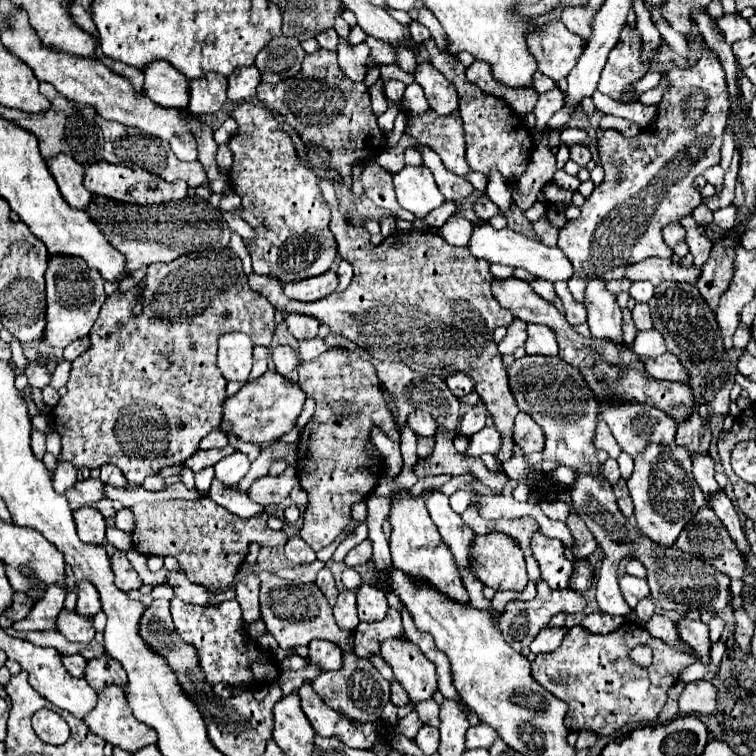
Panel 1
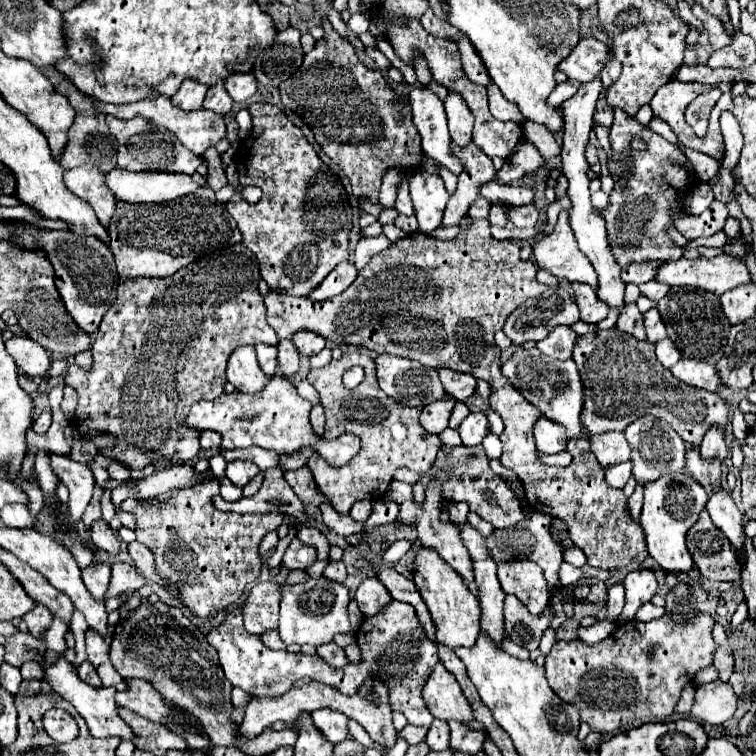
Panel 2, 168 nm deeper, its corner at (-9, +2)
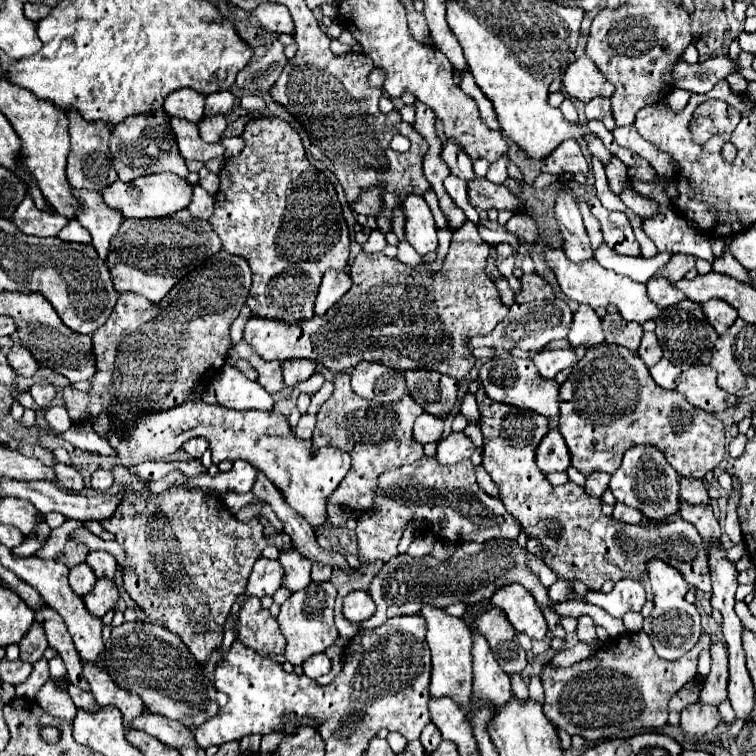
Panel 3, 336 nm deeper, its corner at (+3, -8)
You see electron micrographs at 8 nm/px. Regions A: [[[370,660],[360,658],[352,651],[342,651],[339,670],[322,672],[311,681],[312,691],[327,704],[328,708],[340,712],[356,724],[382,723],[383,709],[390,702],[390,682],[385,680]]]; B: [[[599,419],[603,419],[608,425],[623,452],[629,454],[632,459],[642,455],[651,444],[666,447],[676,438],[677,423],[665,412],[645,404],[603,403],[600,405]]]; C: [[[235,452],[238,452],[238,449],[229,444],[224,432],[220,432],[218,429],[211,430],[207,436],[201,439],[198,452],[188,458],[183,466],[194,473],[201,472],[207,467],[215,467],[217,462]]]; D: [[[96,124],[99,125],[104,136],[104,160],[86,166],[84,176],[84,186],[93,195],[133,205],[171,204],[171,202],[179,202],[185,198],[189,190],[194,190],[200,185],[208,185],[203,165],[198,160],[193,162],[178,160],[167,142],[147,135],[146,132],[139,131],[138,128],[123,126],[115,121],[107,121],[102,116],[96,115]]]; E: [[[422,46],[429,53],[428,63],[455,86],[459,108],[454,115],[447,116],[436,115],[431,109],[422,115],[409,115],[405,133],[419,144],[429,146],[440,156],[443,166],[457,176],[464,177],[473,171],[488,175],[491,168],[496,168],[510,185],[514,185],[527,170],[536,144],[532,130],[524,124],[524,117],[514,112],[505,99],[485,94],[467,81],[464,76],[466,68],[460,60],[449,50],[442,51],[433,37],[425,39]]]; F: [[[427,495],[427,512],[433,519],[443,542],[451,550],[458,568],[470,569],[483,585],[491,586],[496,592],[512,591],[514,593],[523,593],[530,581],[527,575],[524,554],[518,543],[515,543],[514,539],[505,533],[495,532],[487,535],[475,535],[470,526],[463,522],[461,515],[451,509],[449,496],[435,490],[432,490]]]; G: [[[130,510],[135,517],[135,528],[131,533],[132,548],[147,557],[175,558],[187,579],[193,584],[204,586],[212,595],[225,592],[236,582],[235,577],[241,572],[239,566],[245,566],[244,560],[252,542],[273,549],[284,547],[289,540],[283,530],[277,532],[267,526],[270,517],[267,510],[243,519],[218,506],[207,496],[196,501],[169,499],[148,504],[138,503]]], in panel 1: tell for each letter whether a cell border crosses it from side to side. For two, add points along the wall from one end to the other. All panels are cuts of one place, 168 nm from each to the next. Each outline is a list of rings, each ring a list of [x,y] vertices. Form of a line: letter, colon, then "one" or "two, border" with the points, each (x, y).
A: one
B: one
C: two, border (228, 444), (220, 448), (199, 449)
D: two, border (103, 160), (108, 163), (131, 168), (147, 169), (168, 181), (182, 179), (190, 189)
E: two, border (456, 112), (459, 114), (463, 128), (465, 159), (473, 170)
F: two, border (476, 535), (470, 548), (470, 569)
G: one

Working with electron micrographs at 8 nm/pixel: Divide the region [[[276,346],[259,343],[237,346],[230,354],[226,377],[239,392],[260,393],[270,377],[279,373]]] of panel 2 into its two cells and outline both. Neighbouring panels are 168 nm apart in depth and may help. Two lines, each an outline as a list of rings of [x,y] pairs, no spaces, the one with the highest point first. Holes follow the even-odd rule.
[[[259,343],[255,345],[255,351],[259,366],[264,374],[267,374],[268,377],[272,377],[279,373],[277,361],[278,350],[276,346]]]
[[[255,345],[237,346],[232,351],[227,363],[226,377],[236,390],[248,394],[260,393],[270,380],[259,366]]]

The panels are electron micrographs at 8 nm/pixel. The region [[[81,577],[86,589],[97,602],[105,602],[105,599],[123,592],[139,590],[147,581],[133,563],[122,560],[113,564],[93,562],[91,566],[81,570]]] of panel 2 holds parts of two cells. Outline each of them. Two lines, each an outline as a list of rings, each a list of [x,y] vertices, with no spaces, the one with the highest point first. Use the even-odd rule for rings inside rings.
[[[118,560],[111,564],[111,580],[106,591],[105,599],[118,596],[123,592],[139,590],[146,585],[146,579],[130,561]]]
[[[93,562],[81,570],[81,577],[92,598],[97,602],[105,602],[106,591],[111,580],[111,564],[108,562]]]

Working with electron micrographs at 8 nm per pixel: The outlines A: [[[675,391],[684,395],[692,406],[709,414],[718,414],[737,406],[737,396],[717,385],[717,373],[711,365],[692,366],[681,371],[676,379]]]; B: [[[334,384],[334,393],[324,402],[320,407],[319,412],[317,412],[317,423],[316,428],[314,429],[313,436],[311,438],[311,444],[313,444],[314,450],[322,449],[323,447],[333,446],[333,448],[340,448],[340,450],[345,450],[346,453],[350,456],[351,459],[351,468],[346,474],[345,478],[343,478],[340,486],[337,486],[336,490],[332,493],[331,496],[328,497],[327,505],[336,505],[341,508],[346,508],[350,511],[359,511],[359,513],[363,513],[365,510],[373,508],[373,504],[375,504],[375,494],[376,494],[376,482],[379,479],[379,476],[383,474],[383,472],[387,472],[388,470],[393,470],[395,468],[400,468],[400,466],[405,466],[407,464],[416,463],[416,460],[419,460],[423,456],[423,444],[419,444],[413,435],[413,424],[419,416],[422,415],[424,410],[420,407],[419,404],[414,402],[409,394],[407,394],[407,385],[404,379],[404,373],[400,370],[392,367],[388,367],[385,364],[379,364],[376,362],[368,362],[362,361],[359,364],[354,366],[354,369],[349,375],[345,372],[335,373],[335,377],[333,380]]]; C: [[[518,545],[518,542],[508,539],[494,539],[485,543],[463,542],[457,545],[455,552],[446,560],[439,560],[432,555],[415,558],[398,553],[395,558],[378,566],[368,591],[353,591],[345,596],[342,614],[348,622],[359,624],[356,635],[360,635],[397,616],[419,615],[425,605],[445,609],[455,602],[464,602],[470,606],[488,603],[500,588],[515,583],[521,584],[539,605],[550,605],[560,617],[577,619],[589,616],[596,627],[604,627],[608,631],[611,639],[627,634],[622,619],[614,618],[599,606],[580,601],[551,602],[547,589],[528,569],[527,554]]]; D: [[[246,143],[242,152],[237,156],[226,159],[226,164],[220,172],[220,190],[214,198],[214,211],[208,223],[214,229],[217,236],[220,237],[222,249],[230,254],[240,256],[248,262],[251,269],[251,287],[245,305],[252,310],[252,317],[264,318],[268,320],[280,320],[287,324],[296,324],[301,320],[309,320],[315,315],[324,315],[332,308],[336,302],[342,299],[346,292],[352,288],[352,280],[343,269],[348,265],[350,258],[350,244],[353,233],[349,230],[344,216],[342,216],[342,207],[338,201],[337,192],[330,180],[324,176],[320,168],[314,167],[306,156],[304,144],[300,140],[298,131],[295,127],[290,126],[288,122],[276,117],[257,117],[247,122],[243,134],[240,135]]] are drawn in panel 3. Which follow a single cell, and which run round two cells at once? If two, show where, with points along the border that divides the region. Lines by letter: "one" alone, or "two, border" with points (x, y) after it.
A: one
B: two, border (351, 375), (351, 389), (366, 399), (377, 402), (394, 402), (406, 394)
C: two, border (368, 591), (367, 593), (375, 604), (376, 609), (359, 624)
D: two, border (342, 270), (331, 268), (323, 274), (314, 301), (313, 309), (315, 314)

